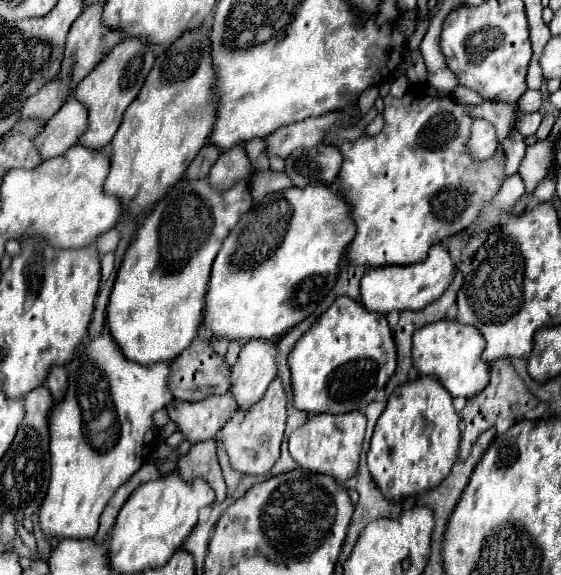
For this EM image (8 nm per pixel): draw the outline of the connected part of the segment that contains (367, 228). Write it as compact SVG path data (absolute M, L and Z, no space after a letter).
M414 87L410 91L406 91L404 97L394 99L394 97L386 97L384 99L384 127L378 135L374 137L360 137L354 143L342 143L340 145L340 153L344 157L342 161L342 169L340 169L340 181L342 181L342 191L346 201L352 207L352 217L356 223L356 237L354 241L348 245L348 259L352 265L366 265L366 267L382 267L382 265L412 265L412 263L420 263L420 259L424 259L424 255L428 255L428 249L436 243L444 243L446 239L454 237L456 233L464 231L466 227L470 227L478 217L480 211L484 209L484 203L490 203L496 195L496 191L500 189L500 183L506 179L504 175L504 165L506 165L506 157L502 151L496 151L488 161L476 161L468 155L468 139L470 139L470 129L474 123L474 117L470 115L468 107L464 103L454 101L454 97L450 93L444 91L436 91L432 87Z

